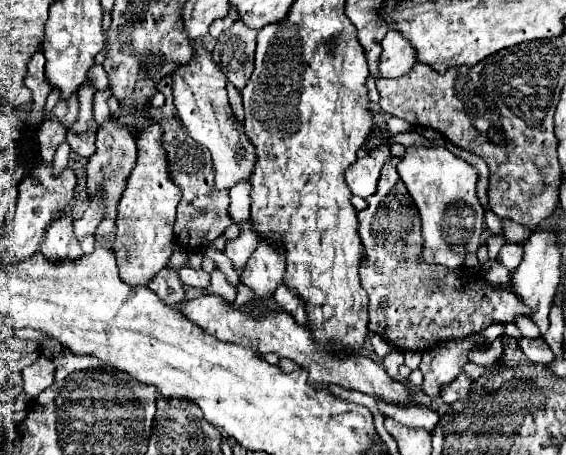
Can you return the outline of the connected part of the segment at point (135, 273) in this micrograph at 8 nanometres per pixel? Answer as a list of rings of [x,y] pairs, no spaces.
[[[153,124],[141,132],[137,138],[137,166],[127,178],[127,186],[123,190],[117,214],[117,236],[115,236],[115,256],[119,266],[119,276],[129,286],[145,286],[155,274],[167,266],[173,254],[173,224],[175,224],[175,208],[179,204],[179,188],[175,188],[169,178],[167,160],[163,160],[161,146],[163,130]]]

